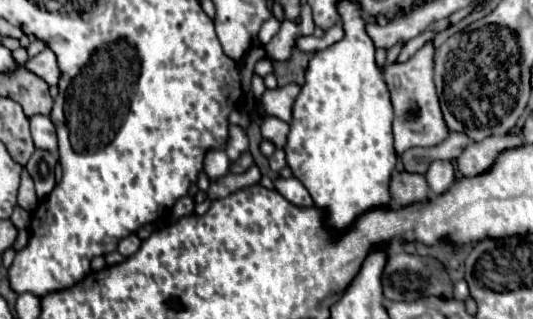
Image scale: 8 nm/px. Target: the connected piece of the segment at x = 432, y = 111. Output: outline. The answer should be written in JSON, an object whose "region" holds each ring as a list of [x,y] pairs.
{"region":[[[427,41],[413,57],[409,57],[405,63],[389,63],[385,65],[385,81],[391,93],[393,101],[393,135],[395,135],[395,151],[403,153],[405,149],[413,147],[433,147],[439,145],[447,135],[449,129],[443,121],[439,97],[435,93],[433,85],[433,57],[435,47],[433,41]]]}

